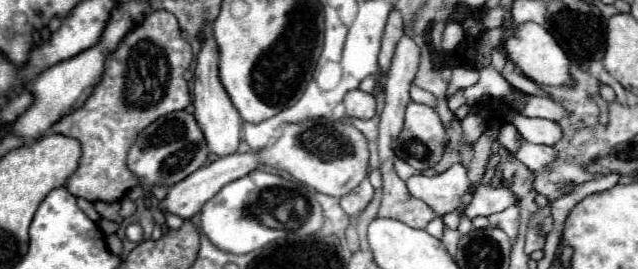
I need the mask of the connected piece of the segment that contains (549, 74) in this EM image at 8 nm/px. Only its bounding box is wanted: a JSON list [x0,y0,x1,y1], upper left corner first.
[504,23,572,85]

